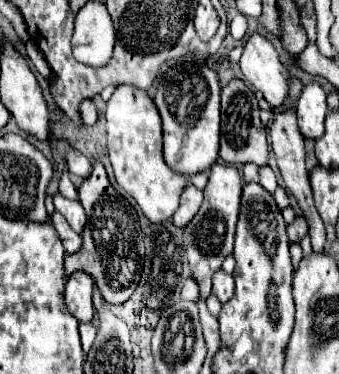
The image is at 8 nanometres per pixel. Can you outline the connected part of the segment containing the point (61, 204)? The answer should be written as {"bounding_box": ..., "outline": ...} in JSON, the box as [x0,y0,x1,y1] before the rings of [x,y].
{"bounding_box":[54,192,86,234],"outline":[[[56,192],[54,194],[54,208],[56,208],[56,212],[60,212],[68,220],[68,224],[72,226],[74,232],[78,232],[78,234],[82,232],[82,228],[86,224],[86,214],[84,214],[84,208],[78,200],[68,200],[60,192]]]}

